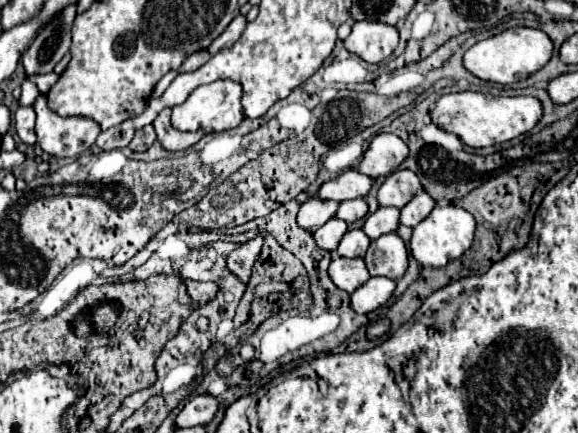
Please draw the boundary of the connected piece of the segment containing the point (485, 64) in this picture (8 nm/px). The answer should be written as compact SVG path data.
M514 27L472 45L464 53L464 67L478 79L508 85L520 79L528 79L532 73L542 69L550 61L550 57L552 57L552 41L544 31L530 27Z

